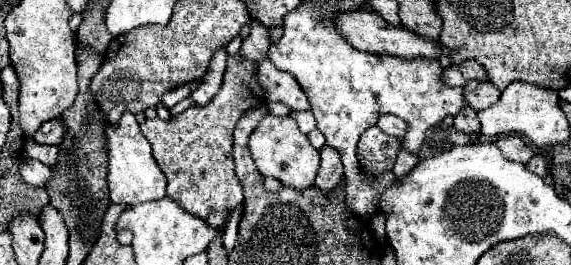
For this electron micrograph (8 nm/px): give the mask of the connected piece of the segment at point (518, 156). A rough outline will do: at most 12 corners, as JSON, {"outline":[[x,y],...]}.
{"outline":[[518,136],[494,144],[512,162],[526,164],[534,150]]}

